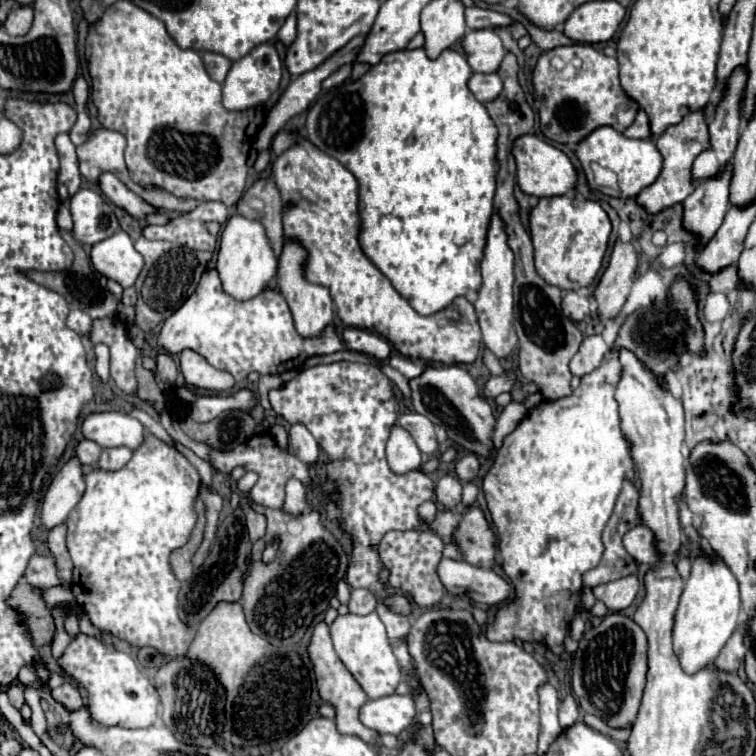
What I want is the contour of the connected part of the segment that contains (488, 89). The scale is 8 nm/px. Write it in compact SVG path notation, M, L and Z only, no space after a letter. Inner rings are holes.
M472 73L472 77L468 79L468 89L480 103L486 103L500 95L502 81L496 73Z

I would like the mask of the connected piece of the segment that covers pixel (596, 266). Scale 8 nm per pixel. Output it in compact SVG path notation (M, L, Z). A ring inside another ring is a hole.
M566 195L544 197L530 211L528 221L538 275L546 283L564 291L588 287L602 267L602 257L612 231L606 211L596 201L580 201Z

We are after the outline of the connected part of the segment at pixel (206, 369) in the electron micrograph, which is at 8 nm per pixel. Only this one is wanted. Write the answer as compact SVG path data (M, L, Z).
M194 351L180 353L180 369L190 389L210 389L216 393L228 391L234 385L234 379L226 371L214 369L202 355Z

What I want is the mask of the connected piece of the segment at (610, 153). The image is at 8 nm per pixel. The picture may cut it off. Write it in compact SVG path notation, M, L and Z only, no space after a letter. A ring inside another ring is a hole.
M598 127L588 137L584 137L576 147L576 157L582 165L582 171L586 175L588 185L592 189L598 189L598 185L594 185L590 163L598 163L602 167L612 169L618 175L618 183L620 183L620 189L617 191L618 197L624 197L624 199L636 197L644 187L652 185L656 181L660 169L662 169L662 155L656 149L654 141L650 141L650 139L642 139L642 141L640 139L628 139L612 127Z

